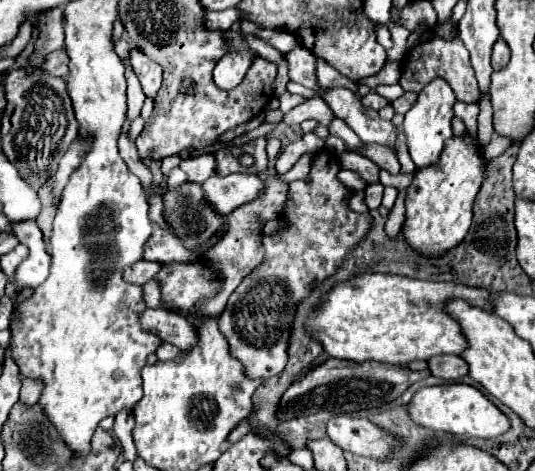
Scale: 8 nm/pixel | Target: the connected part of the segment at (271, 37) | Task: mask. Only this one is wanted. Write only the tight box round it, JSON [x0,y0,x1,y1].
[254,30,298,52]

